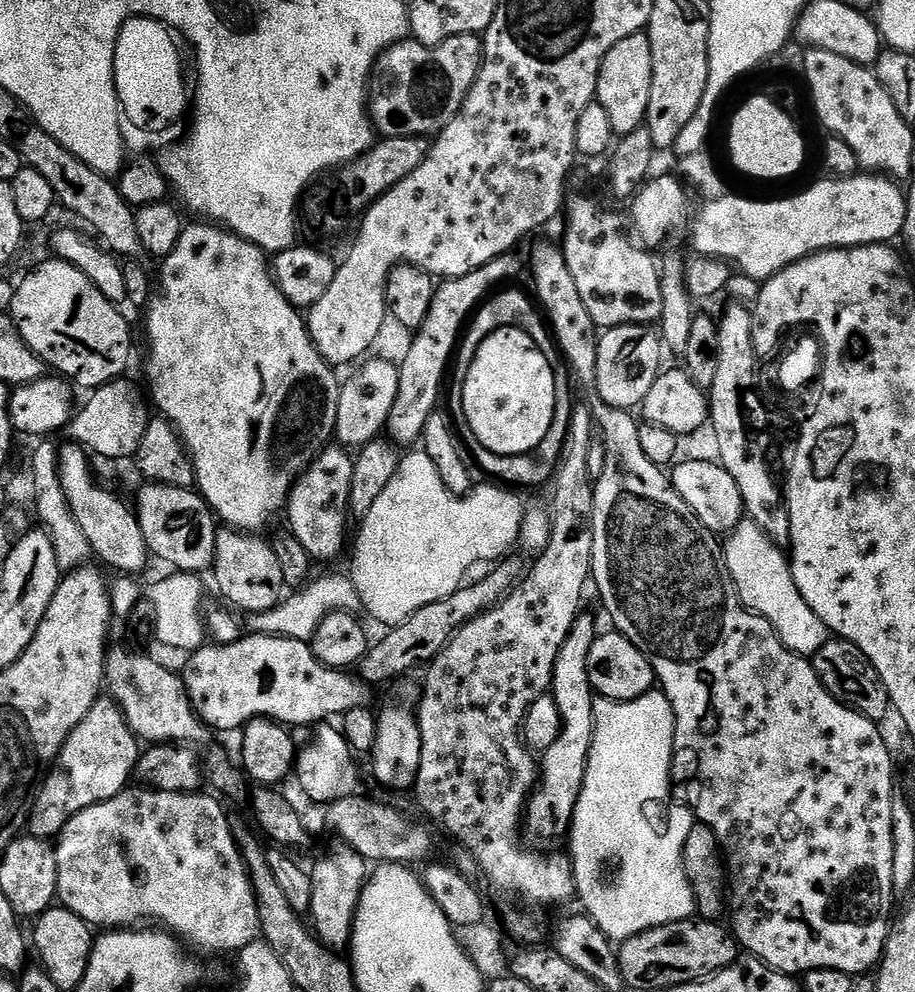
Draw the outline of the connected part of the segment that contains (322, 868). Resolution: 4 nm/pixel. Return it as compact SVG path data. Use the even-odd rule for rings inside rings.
M339 842L333 843L333 848L317 862L313 868L310 868L312 877L311 899L307 915L310 919L310 927L317 940L329 950L344 950L351 945L352 942L352 927L354 926L354 918L356 911L360 905L360 896L364 892L364 886L370 876L369 861L363 860L348 844Z

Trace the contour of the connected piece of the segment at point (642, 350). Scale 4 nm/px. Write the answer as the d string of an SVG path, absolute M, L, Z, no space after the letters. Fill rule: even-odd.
M627 324L607 329L599 337L598 378L596 390L598 395L615 408L639 409L641 402L654 386L654 378L662 371L660 352L662 341L655 327L647 324Z

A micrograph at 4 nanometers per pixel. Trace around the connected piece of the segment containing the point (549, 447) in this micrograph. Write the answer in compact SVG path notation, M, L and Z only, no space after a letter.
M506 290L498 295L495 293L489 297L475 313L471 319L459 346L457 347L452 368L454 374L454 384L450 390L450 398L448 400L449 415L453 417L453 423L459 433L462 433L463 443L468 443L467 451L469 453L481 451L478 438L474 438L474 434L468 431L469 423L466 422L464 414L464 384L466 374L469 373L469 366L473 364L474 355L477 354L478 346L489 337L490 334L499 328L518 328L522 329L528 337L538 346L538 350L542 350L542 354L546 354L546 362L550 362L550 370L554 370L554 398L556 405L554 406L554 422L550 422L550 430L546 430L546 438L542 438L542 442L538 442L538 446L526 456L517 456L509 459L508 464L508 480L509 485L512 484L544 484L553 479L556 475L556 465L560 463L560 455L562 454L562 446L566 442L566 434L570 426L570 418L572 417L572 409L574 401L572 401L572 392L574 393L574 381L572 373L568 371L567 364L564 363L564 357L560 355L560 349L554 343L549 327L545 324L539 309L535 306L533 299L529 298L518 290Z

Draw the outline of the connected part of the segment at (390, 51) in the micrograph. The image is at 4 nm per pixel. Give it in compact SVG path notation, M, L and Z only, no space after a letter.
M470 34L446 38L446 42L433 48L422 46L411 38L405 38L393 48L387 48L376 59L368 85L368 115L373 129L384 138L435 137L464 105L464 99L478 78L483 58L481 37Z

